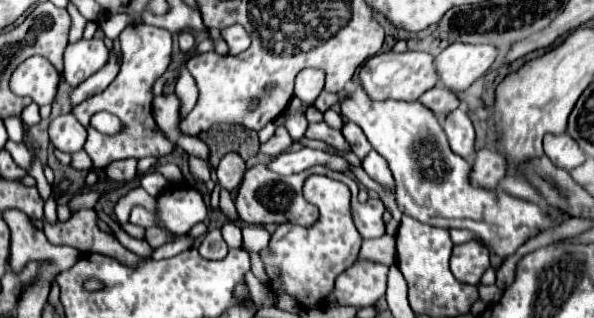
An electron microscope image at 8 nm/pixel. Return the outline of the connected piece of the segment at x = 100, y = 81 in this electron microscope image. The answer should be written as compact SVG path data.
M110 50L110 58L108 58L108 62L104 64L104 68L100 68L94 76L90 76L88 80L84 80L80 86L74 88L74 92L72 92L72 96L70 96L70 104L72 104L72 106L74 106L74 104L80 104L82 100L86 100L86 98L102 92L104 88L108 88L108 84L116 78L118 68L120 68L120 64L118 64L118 54L116 54L116 50Z

